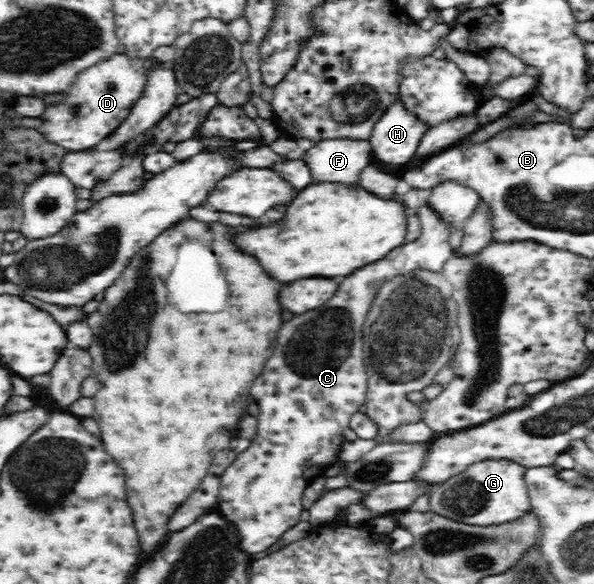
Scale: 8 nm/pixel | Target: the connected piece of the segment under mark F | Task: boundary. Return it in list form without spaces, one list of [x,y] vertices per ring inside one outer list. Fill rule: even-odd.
[[[325,140],[319,142],[319,145],[309,147],[303,155],[303,161],[311,171],[313,183],[341,183],[349,189],[355,189],[361,183],[359,177],[361,177],[363,169],[371,163],[369,151],[371,149],[369,149],[368,141],[364,141],[363,145],[359,145],[359,143],[351,143],[349,140]]]

